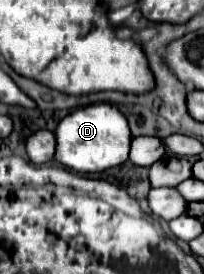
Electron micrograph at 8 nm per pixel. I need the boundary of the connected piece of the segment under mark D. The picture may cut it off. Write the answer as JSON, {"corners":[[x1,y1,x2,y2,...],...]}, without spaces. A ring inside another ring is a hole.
{"corners":[[101,103,69,113,57,125,55,139,57,139,57,149,55,149,57,163,75,173,101,173,109,167,117,167,127,161,131,133,127,119,119,113,119,109,115,105]]}

